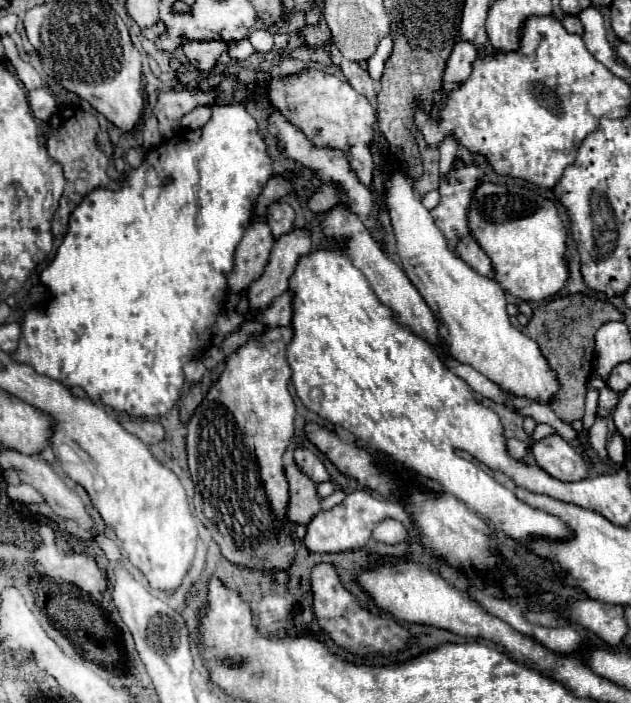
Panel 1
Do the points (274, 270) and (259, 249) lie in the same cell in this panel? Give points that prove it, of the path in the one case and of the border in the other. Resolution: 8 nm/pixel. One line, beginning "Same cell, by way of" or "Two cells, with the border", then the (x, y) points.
Two cells, with the border (245, 293), (248, 287), (258, 277), (261, 277), (266, 261), (269, 261), (270, 249), (273, 247), (274, 239)

